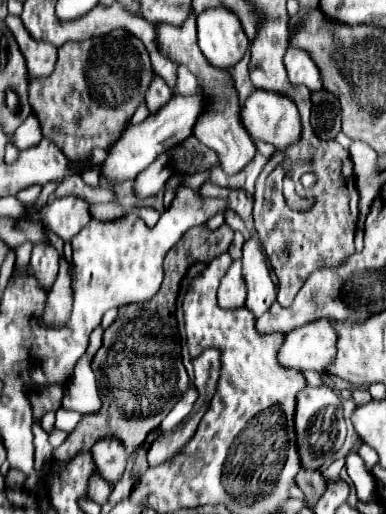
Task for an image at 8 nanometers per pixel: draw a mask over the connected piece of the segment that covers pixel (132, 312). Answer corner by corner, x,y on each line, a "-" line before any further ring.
222,224
210,232
204,226
188,230
164,258
164,282
156,296
142,304
128,304
118,308
118,316
104,332
102,348
92,358
92,368
98,368
98,388
102,406
96,412
84,414
78,426
70,432
66,442
54,450
54,458
60,462
70,460
82,448
92,448
96,438
118,436
128,450
134,450
152,430
156,430
162,418
172,410
180,396
188,390
188,374
180,358
180,338
176,328
176,294
180,280
194,260
210,262
224,254
232,242
234,230

